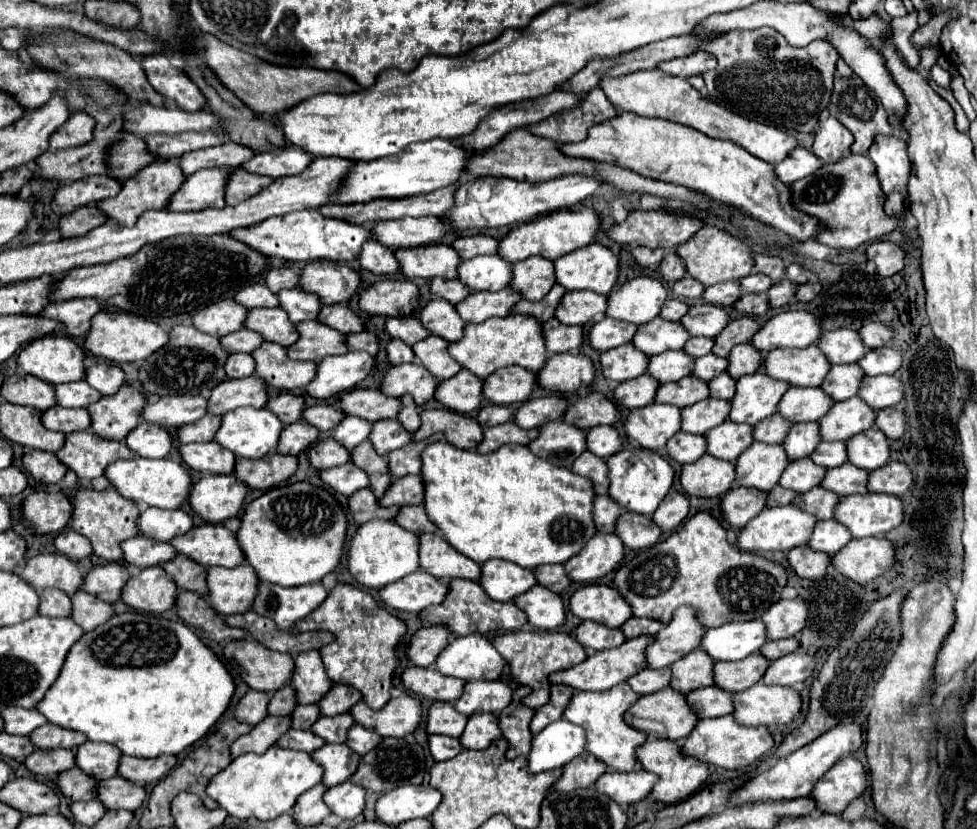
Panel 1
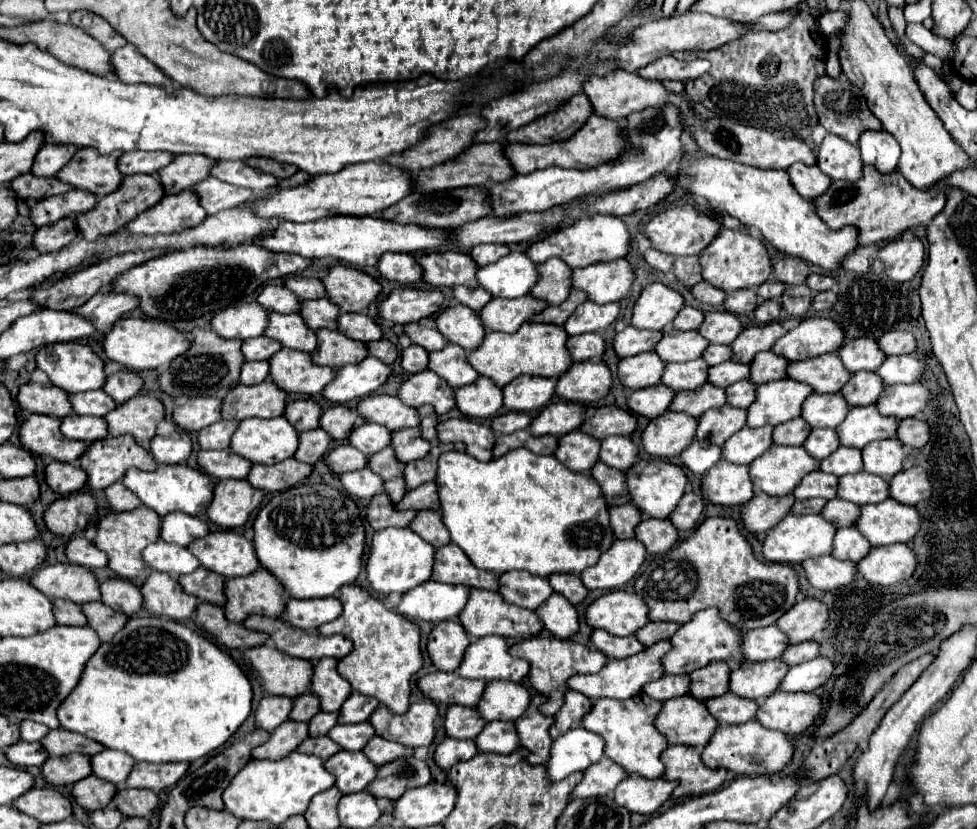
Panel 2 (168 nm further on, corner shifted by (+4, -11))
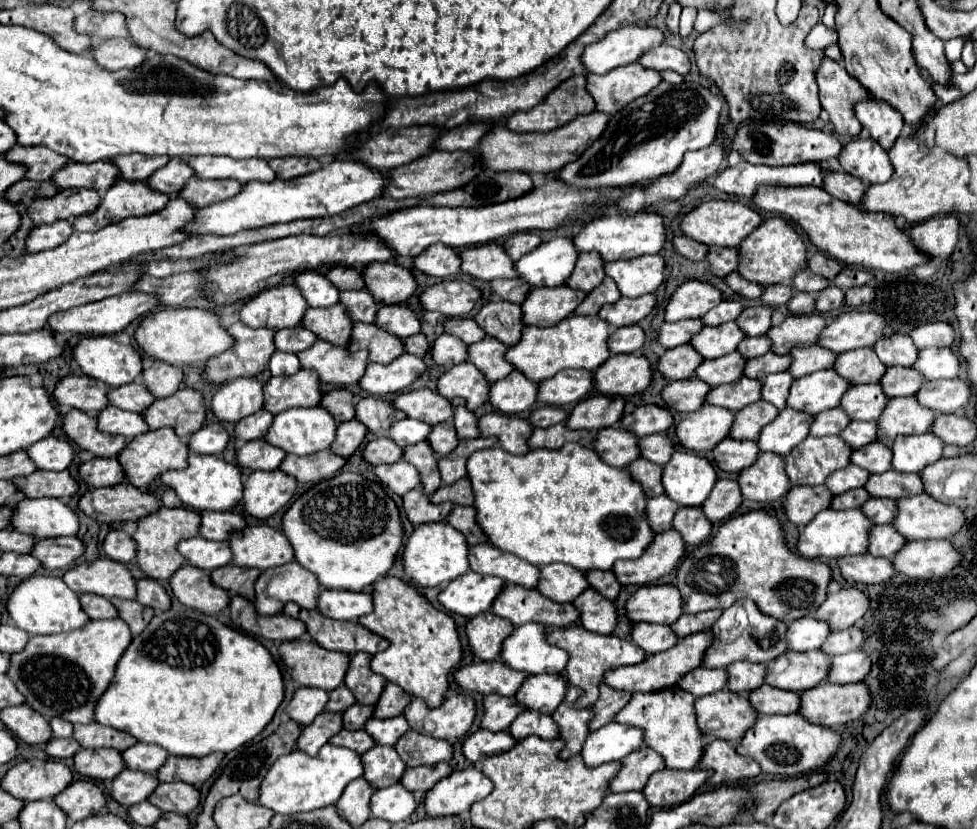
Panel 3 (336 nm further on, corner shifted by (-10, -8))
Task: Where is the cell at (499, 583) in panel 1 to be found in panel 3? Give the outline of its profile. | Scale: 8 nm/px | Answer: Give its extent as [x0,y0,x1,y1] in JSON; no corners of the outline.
[537,563,589,603]

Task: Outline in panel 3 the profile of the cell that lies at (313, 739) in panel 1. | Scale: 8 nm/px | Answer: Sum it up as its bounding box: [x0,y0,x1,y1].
[329,729,373,755]

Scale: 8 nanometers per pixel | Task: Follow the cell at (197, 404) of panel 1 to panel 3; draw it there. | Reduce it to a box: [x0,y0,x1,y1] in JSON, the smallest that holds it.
[211,377,263,421]

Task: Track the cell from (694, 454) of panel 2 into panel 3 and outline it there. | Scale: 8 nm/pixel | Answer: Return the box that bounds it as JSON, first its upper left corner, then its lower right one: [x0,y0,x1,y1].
[713,437,759,473]

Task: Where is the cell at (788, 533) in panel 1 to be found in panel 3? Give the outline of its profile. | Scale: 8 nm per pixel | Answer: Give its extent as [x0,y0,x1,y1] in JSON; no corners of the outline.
[797,509,873,559]

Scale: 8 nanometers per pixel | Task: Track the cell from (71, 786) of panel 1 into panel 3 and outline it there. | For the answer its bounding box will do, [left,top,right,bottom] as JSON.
[111,769,159,807]

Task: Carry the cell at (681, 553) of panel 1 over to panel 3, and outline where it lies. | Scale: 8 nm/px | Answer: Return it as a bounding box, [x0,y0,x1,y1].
[673,511,833,621]

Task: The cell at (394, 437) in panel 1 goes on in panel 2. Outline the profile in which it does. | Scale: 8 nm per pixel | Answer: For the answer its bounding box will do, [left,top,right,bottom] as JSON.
[391,428,429,464]

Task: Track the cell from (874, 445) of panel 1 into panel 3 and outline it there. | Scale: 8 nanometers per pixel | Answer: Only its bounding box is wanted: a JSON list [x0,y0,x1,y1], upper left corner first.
[893,431,943,473]

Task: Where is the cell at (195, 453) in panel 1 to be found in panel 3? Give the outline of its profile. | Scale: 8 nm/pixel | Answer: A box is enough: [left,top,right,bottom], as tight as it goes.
[237,439,285,471]

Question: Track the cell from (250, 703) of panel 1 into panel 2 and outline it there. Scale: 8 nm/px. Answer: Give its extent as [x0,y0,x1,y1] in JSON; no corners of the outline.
[255,696,293,732]

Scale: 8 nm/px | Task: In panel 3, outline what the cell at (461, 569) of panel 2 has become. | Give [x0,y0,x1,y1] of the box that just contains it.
[469,543,541,587]

